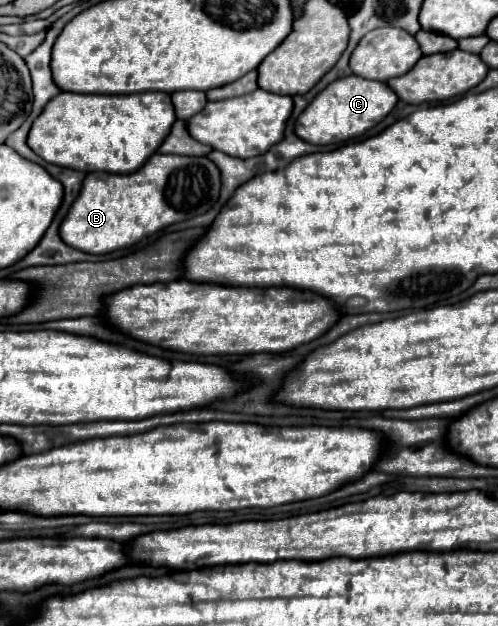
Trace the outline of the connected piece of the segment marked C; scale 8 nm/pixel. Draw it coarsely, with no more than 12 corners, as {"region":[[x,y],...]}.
{"region":[[337,79],[297,117],[313,145],[361,137],[393,111],[387,83]]}

